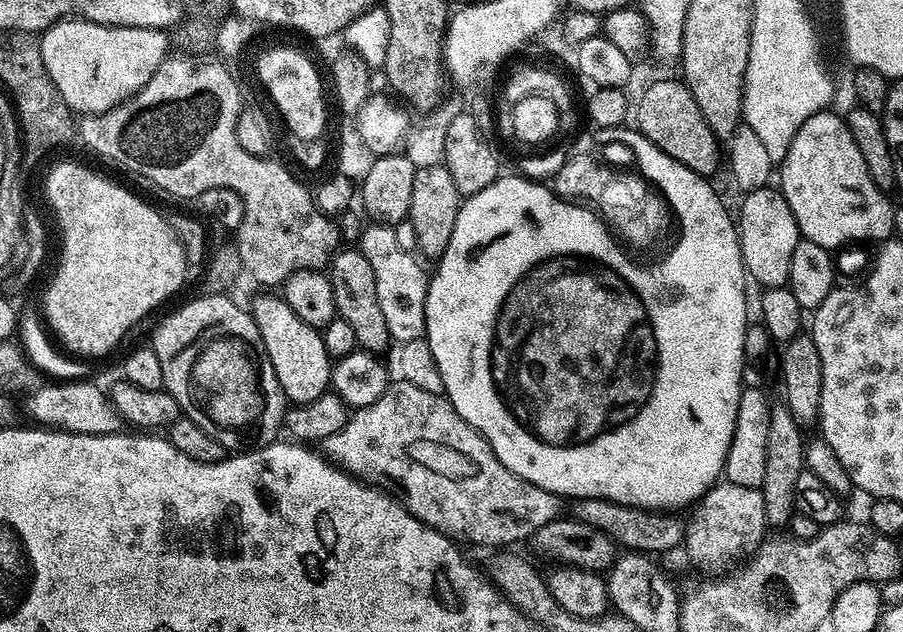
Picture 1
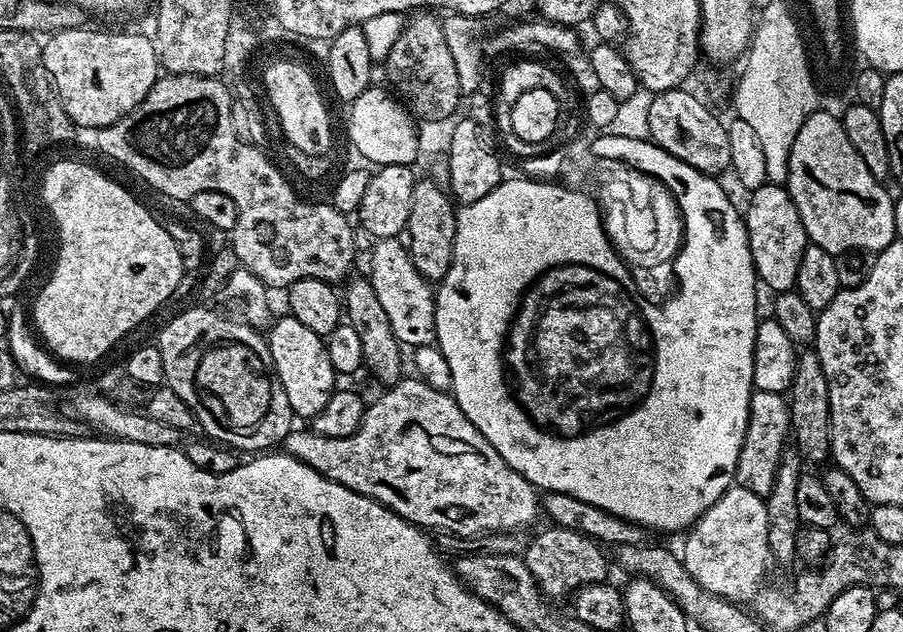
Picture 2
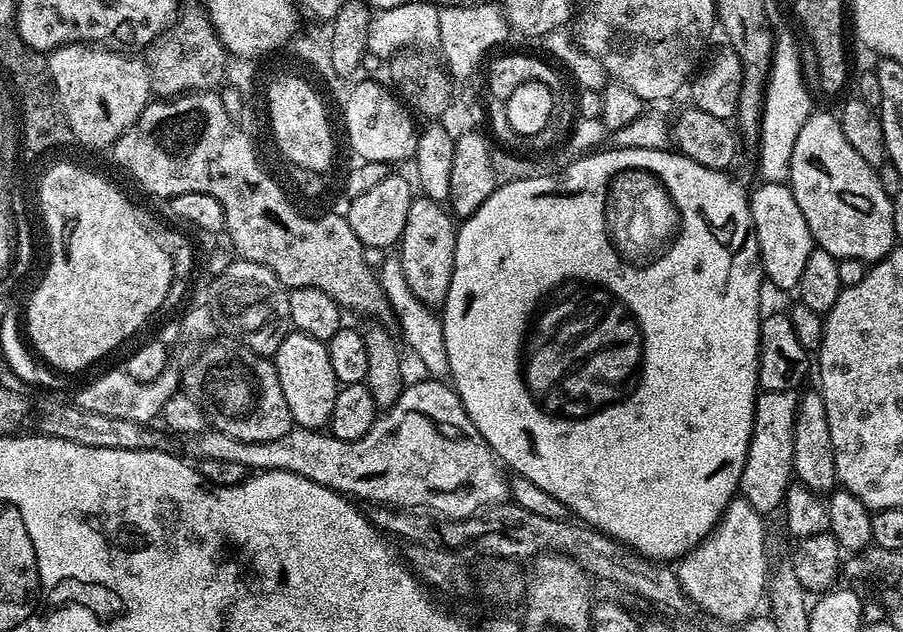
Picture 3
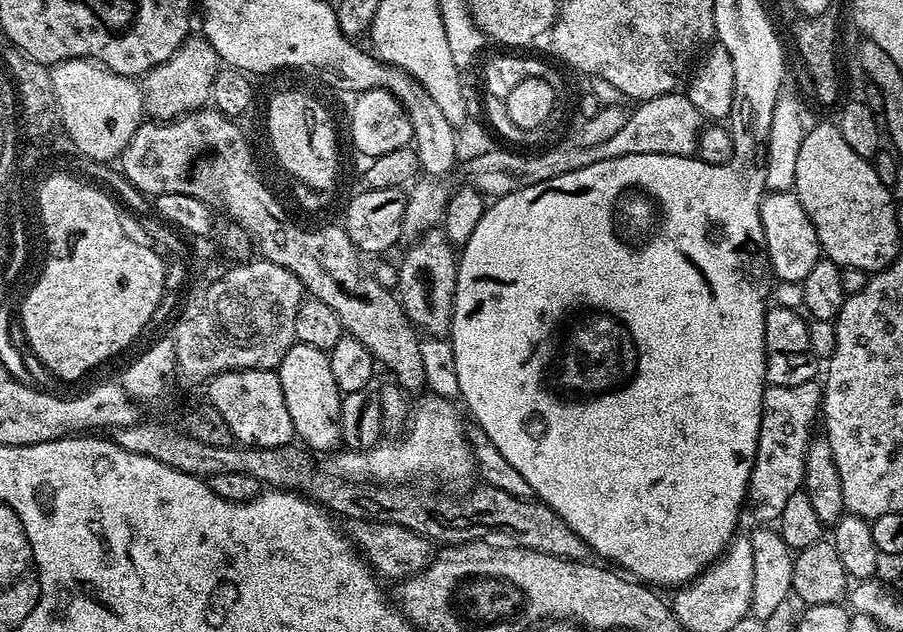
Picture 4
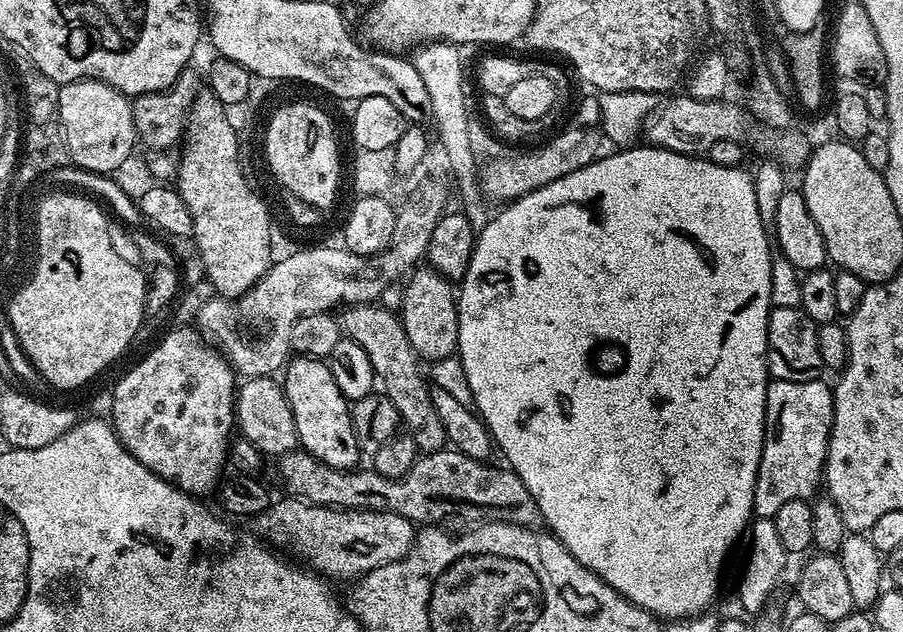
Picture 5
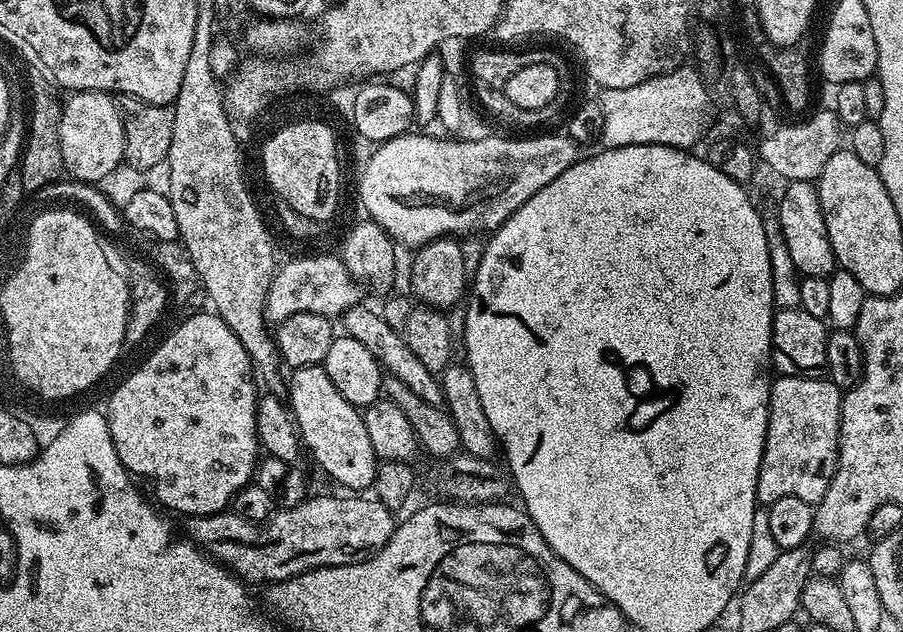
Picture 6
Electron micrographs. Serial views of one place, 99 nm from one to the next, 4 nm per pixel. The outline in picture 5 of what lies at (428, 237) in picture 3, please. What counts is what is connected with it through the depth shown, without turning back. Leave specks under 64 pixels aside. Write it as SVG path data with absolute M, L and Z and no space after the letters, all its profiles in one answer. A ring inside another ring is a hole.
M420 266L403 281L403 287L404 297L398 315L417 357L424 362L435 362L457 355L460 346L456 313L458 296L450 281L430 266Z

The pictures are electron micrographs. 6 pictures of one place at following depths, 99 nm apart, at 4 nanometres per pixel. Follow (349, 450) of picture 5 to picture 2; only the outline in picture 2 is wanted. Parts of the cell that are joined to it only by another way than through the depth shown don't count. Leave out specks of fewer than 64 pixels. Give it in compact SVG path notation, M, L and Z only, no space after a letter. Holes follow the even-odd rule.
M284 314L279 320L280 317L266 332L268 353L272 356L276 377L278 382L282 382L282 390L286 390L293 417L314 417L322 410L322 406L326 406L326 402L330 402L333 392L338 388L338 374L334 366L330 366L324 345L325 337L314 334L314 330L302 326L302 322L290 314Z

